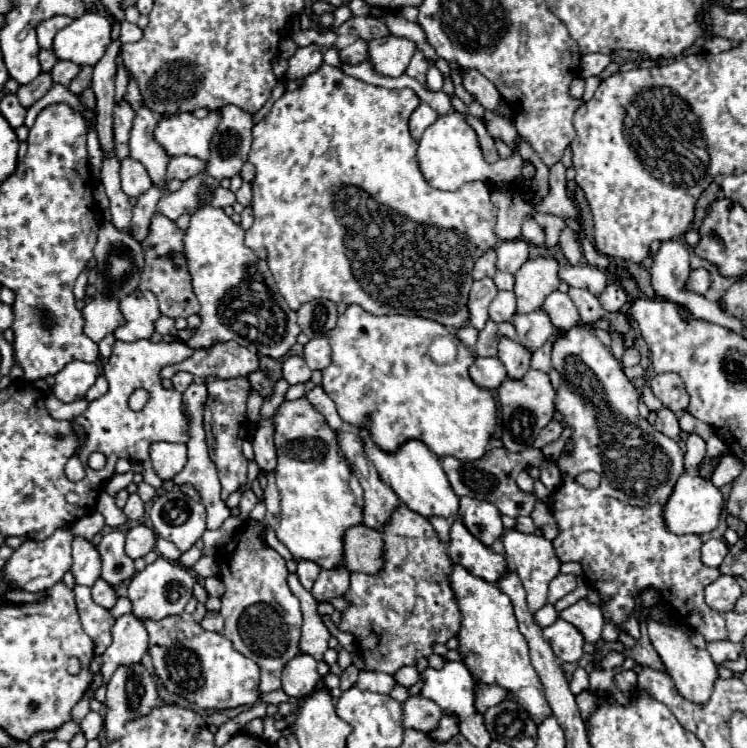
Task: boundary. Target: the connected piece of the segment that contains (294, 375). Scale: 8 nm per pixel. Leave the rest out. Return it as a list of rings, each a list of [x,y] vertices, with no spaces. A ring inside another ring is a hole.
[[[289,356],[283,362],[283,378],[289,384],[307,382],[311,378],[311,370],[309,370],[309,366],[305,366],[305,360],[301,356]]]

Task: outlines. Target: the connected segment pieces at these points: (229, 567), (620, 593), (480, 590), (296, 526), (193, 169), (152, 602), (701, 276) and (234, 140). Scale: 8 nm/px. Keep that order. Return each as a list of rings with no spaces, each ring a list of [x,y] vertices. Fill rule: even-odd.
[[[261,522],[245,524],[227,546],[233,548],[233,554],[227,558],[227,548],[221,552],[219,578],[225,584],[225,594],[221,596],[219,614],[225,618],[223,636],[231,640],[237,652],[255,660],[261,670],[259,690],[271,692],[281,688],[281,670],[299,654],[303,614],[299,600],[287,586],[285,560],[263,544],[261,528]]]
[[[585,324],[573,326],[571,330],[567,330],[565,334],[559,334],[559,336],[555,338],[553,350],[551,350],[551,364],[553,364],[553,368],[561,374],[561,388],[559,388],[559,392],[557,392],[557,410],[565,416],[561,424],[573,426],[573,436],[571,436],[571,440],[567,442],[565,452],[561,454],[561,460],[559,460],[559,468],[561,468],[561,472],[563,472],[563,482],[561,482],[559,488],[555,490],[553,502],[551,502],[551,512],[553,512],[555,522],[557,522],[557,528],[559,528],[559,534],[557,534],[557,538],[553,540],[553,548],[555,548],[557,558],[559,558],[561,562],[579,562],[579,564],[581,564],[583,574],[587,576],[589,584],[591,584],[591,586],[599,592],[599,596],[601,596],[601,610],[603,610],[605,618],[611,620],[615,626],[619,626],[619,624],[627,618],[627,614],[635,608],[635,600],[633,600],[635,594],[639,594],[643,588],[657,588],[657,590],[661,592],[661,598],[663,598],[665,606],[667,606],[667,594],[669,594],[669,608],[667,608],[667,610],[671,610],[671,614],[673,614],[673,618],[675,618],[677,624],[687,626],[687,628],[691,628],[691,630],[703,634],[705,640],[727,640],[727,628],[725,628],[723,616],[717,614],[717,612],[713,612],[713,610],[705,604],[705,600],[703,600],[703,588],[719,576],[719,570],[717,570],[717,568],[709,568],[709,566],[705,566],[705,564],[701,562],[699,550],[701,550],[701,544],[703,544],[703,542],[701,542],[701,538],[699,538],[697,534],[675,536],[675,534],[671,534],[671,532],[665,530],[665,524],[663,524],[663,520],[661,520],[661,516],[659,516],[661,506],[663,506],[663,504],[667,502],[667,498],[671,496],[671,490],[673,490],[677,478],[685,472],[685,468],[683,468],[683,450],[679,448],[679,444],[677,444],[675,440],[671,440],[671,438],[667,438],[665,434],[657,432],[655,426],[651,426],[647,420],[643,420],[643,418],[639,416],[639,412],[637,412],[639,392],[637,392],[635,386],[627,380],[627,376],[623,374],[623,368],[619,366],[619,362],[613,358],[613,354],[611,354],[611,336],[609,336],[609,332],[597,330],[595,326],[585,326]],[[587,470],[593,470],[593,472],[597,472],[597,474],[601,476],[601,484],[599,484],[595,490],[587,490],[587,488],[583,488],[581,484],[575,482],[575,478],[577,478],[581,472],[587,472]]]
[[[453,566],[451,588],[457,596],[459,610],[463,614],[461,630],[457,634],[457,650],[463,658],[463,664],[469,668],[475,680],[487,686],[499,684],[503,690],[507,690],[509,698],[513,698],[523,710],[527,710],[533,722],[539,726],[551,714],[551,706],[545,698],[541,680],[529,662],[529,648],[517,628],[511,600],[495,584],[471,576],[461,566]]]
[[[303,396],[299,400],[285,400],[277,414],[273,416],[275,426],[275,450],[277,450],[277,468],[275,468],[275,480],[277,490],[281,496],[279,514],[267,518],[265,522],[273,528],[279,542],[283,542],[295,560],[311,560],[317,562],[325,570],[335,570],[343,566],[343,536],[345,530],[351,526],[357,526],[363,522],[363,506],[357,502],[349,488],[349,476],[351,468],[341,454],[337,432],[325,422],[323,414],[315,410],[315,406]]]
[[[177,156],[177,158],[169,160],[167,180],[173,180],[173,178],[187,180],[187,178],[195,176],[201,170],[205,170],[205,162],[203,160],[193,158],[193,156]]]
[[[157,558],[153,564],[149,564],[143,572],[139,572],[131,580],[133,616],[139,620],[145,620],[145,618],[161,620],[171,614],[183,614],[185,604],[193,596],[193,584],[195,584],[195,578],[189,574],[187,568],[181,568],[177,562]]]
[[[703,268],[691,270],[691,276],[689,276],[689,280],[687,280],[687,288],[689,288],[691,292],[707,294],[709,284],[711,284],[711,282],[709,282],[709,272],[707,272],[707,270],[703,270]]]
[[[233,104],[223,106],[219,110],[219,118],[221,120],[211,142],[211,156],[207,160],[207,174],[215,180],[233,178],[241,172],[249,154],[253,128],[253,116]]]

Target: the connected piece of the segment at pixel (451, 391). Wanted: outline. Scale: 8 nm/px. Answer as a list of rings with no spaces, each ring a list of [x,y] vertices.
[[[349,306],[347,310],[345,310],[345,314],[341,314],[339,316],[339,320],[337,320],[337,326],[327,334],[327,340],[329,340],[329,344],[331,344],[331,350],[333,350],[333,362],[331,362],[331,366],[327,366],[325,370],[323,370],[323,390],[331,396],[331,400],[335,402],[335,406],[337,406],[337,412],[339,412],[339,416],[345,420],[345,422],[349,422],[351,426],[367,426],[369,428],[369,432],[371,432],[371,436],[373,436],[373,440],[375,440],[375,444],[379,446],[379,448],[383,448],[383,450],[387,450],[387,452],[395,452],[397,448],[399,448],[399,444],[403,444],[403,442],[407,442],[407,440],[411,440],[411,438],[415,438],[415,440],[421,440],[421,442],[425,442],[425,446],[431,450],[431,452],[435,452],[437,456],[455,456],[455,458],[459,458],[459,460],[477,460],[477,458],[481,458],[485,452],[487,452],[487,442],[489,442],[489,438],[491,438],[491,434],[493,434],[493,430],[495,430],[495,424],[497,424],[497,406],[495,406],[495,400],[493,400],[493,396],[491,396],[491,392],[489,390],[485,390],[485,388],[481,388],[481,386],[477,386],[471,378],[469,378],[469,366],[473,364],[473,356],[471,356],[471,352],[457,340],[457,358],[453,360],[453,362],[449,362],[449,364],[435,364],[433,360],[431,360],[431,356],[427,354],[427,348],[429,348],[429,344],[437,338],[437,336],[445,336],[445,334],[449,334],[449,330],[445,328],[445,326],[441,326],[441,324],[437,324],[437,322],[429,322],[429,320],[425,320],[425,318],[417,318],[417,316],[375,316],[375,314],[369,314],[369,312],[365,312],[361,306]]]

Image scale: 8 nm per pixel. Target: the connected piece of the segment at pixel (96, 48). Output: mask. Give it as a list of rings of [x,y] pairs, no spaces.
[[[87,12],[59,30],[53,38],[57,60],[71,60],[79,66],[95,66],[111,44],[111,22],[103,14]]]

